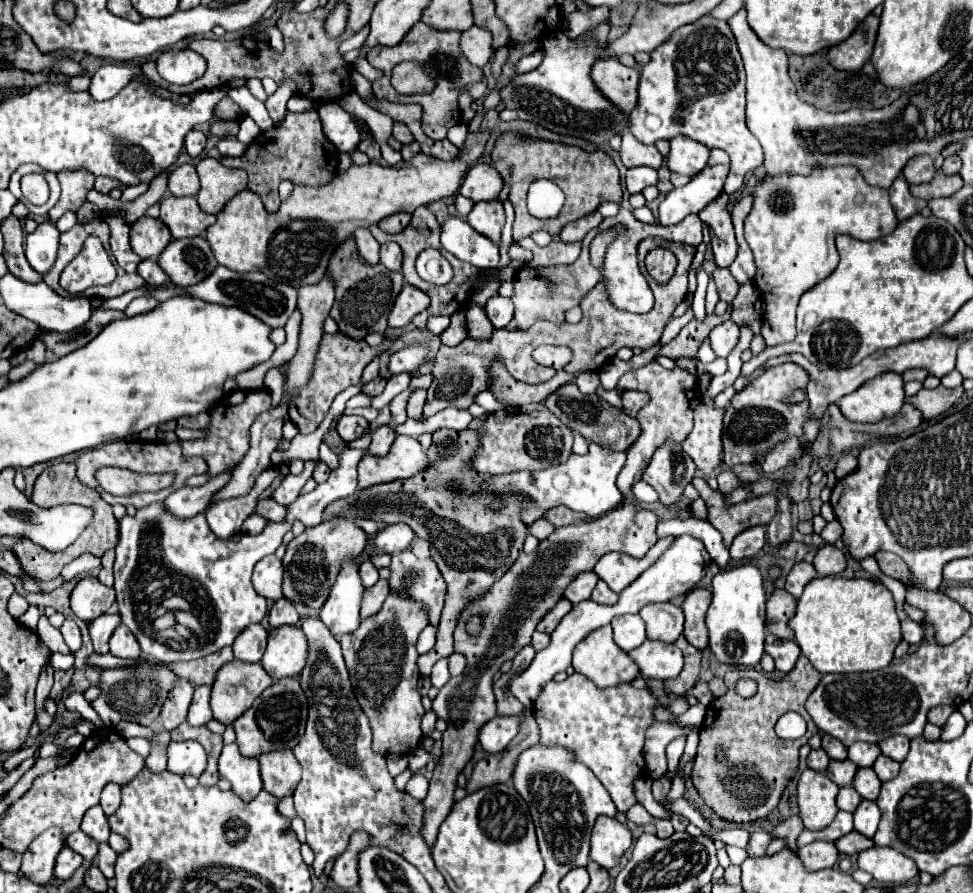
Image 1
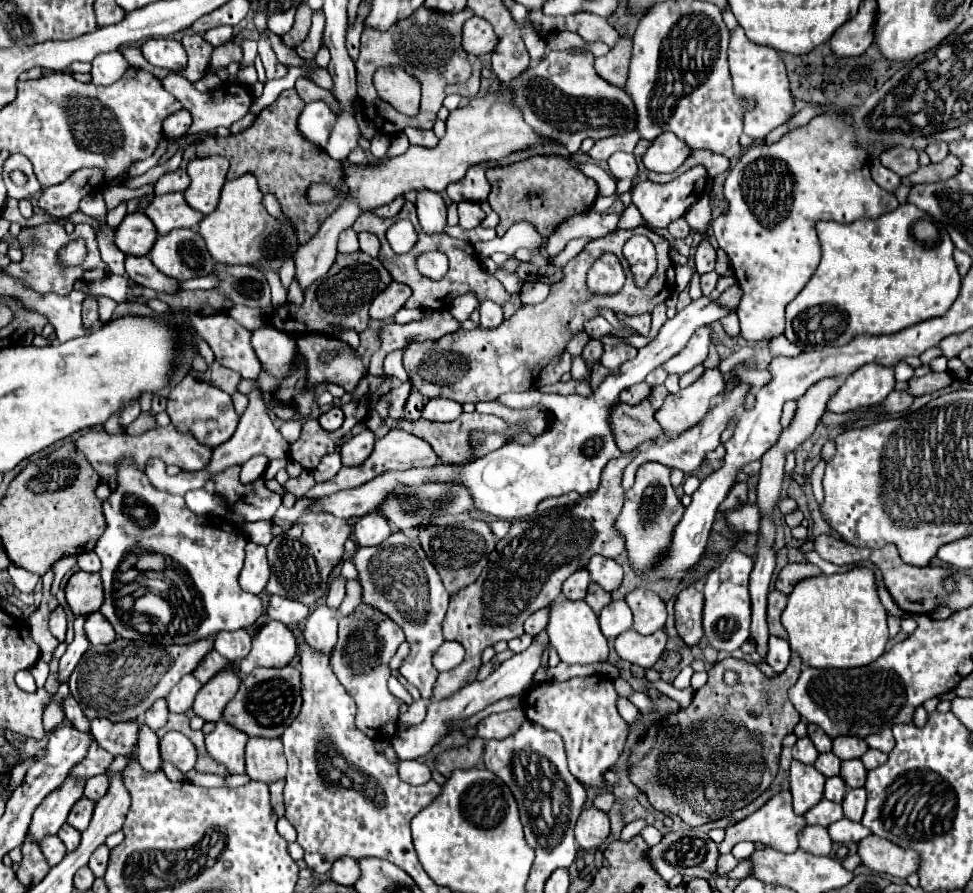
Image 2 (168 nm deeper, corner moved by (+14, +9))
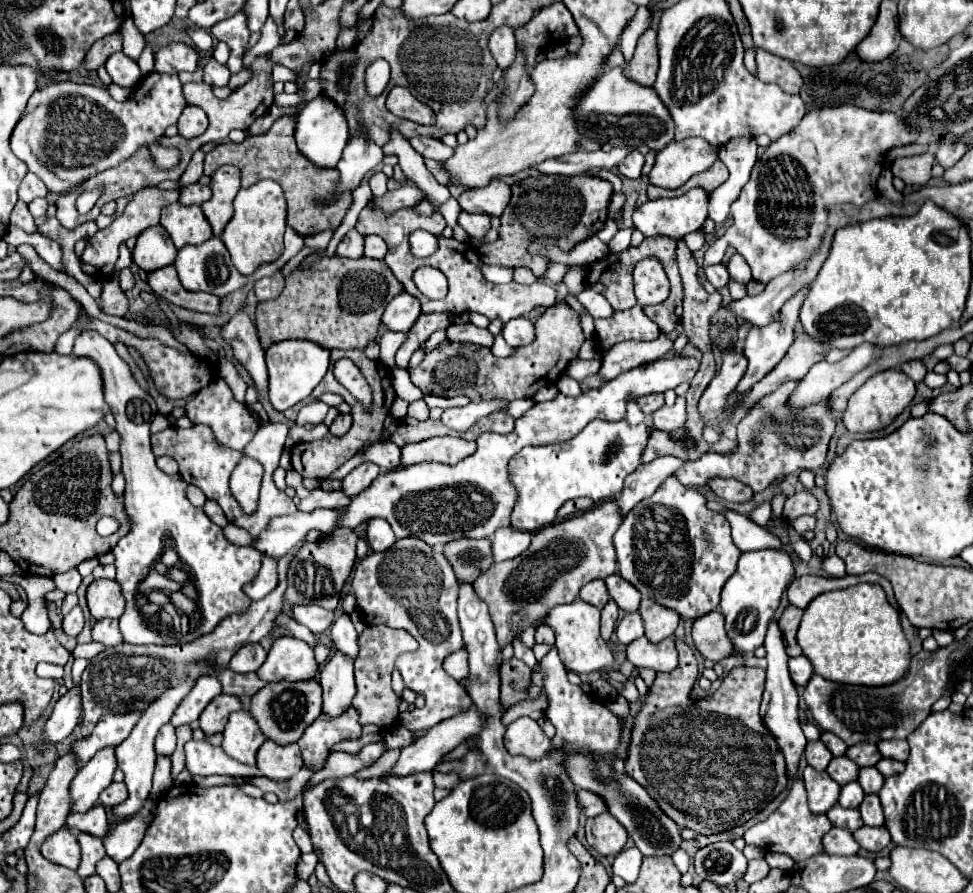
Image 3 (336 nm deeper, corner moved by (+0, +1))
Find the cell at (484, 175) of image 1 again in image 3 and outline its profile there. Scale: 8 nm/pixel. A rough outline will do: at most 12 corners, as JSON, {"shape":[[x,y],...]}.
{"shape":[[492,180],[464,190],[458,204],[466,212],[500,216],[510,202],[510,186]]}

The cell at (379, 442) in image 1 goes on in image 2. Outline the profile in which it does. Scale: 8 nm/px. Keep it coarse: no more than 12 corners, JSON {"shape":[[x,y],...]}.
{"shape":[[372,430],[340,448],[342,466],[360,466],[374,448]]}

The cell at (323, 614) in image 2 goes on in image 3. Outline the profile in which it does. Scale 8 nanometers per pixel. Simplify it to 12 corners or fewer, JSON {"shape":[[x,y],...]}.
{"shape":[[330,644],[320,670],[324,712],[336,716],[356,694],[352,658]]}

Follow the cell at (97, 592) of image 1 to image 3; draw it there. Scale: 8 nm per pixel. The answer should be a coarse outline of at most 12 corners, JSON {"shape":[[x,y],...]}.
{"shape":[[116,580],[86,590],[92,618],[120,618],[124,598]]}

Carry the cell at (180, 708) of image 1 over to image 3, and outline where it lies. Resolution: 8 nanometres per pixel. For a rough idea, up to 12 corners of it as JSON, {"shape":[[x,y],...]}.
{"shape":[[168,722],[156,736],[156,752],[170,756],[176,748],[174,726]]}

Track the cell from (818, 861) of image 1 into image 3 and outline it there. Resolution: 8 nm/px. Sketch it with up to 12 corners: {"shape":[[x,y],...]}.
{"shape":[[832,828],[824,838],[824,852],[852,856],[858,842],[852,832]]}

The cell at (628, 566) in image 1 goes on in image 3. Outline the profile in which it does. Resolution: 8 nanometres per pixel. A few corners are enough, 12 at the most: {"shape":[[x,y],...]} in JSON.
{"shape":[[618,572],[606,578],[610,598],[624,610],[640,606],[640,592]]}

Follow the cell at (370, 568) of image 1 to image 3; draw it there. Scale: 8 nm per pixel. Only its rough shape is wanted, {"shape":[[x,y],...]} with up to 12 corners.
{"shape":[[342,612],[330,630],[336,646],[350,658],[358,654],[358,632]]}

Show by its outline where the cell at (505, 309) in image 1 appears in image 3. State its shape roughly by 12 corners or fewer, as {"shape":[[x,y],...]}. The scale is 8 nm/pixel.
{"shape":[[526,318],[504,324],[502,336],[510,346],[534,338],[534,324]]}

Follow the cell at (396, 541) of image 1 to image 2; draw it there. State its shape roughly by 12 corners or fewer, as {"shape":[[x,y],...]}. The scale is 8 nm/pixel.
{"shape":[[370,512],[356,522],[360,546],[378,546],[390,536],[388,520]]}

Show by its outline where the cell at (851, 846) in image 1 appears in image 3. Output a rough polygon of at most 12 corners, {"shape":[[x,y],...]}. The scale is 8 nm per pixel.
{"shape":[[862,826],[854,838],[868,852],[890,844],[890,834],[880,828]]}

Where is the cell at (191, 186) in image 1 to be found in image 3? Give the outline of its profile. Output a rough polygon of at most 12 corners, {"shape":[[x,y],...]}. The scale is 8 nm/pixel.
{"shape":[[190,184],[180,188],[180,202],[202,204],[210,196],[210,186]]}

